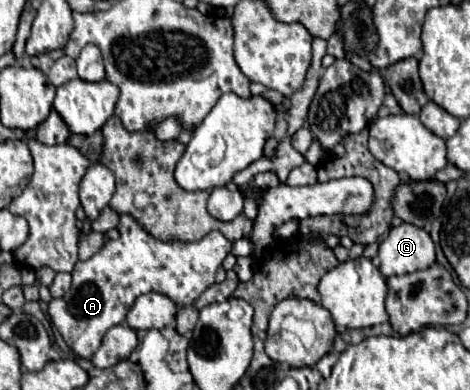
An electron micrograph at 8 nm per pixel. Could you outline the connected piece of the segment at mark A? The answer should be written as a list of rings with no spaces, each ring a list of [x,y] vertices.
[[[121,215],[117,229],[119,229],[119,239],[107,241],[91,259],[79,261],[73,269],[71,289],[61,299],[53,299],[49,303],[49,315],[51,315],[53,325],[57,327],[57,331],[65,339],[65,343],[71,347],[71,351],[83,359],[93,357],[93,353],[99,349],[99,345],[103,341],[103,335],[111,327],[121,325],[125,321],[125,315],[131,309],[133,301],[143,293],[151,293],[151,291],[161,293],[161,295],[169,297],[177,305],[177,309],[193,305],[195,299],[207,287],[211,287],[215,283],[215,271],[223,263],[223,259],[227,257],[227,253],[231,249],[231,241],[227,241],[219,231],[211,231],[201,241],[191,241],[191,243],[159,241],[153,235],[149,235],[131,215]]]

